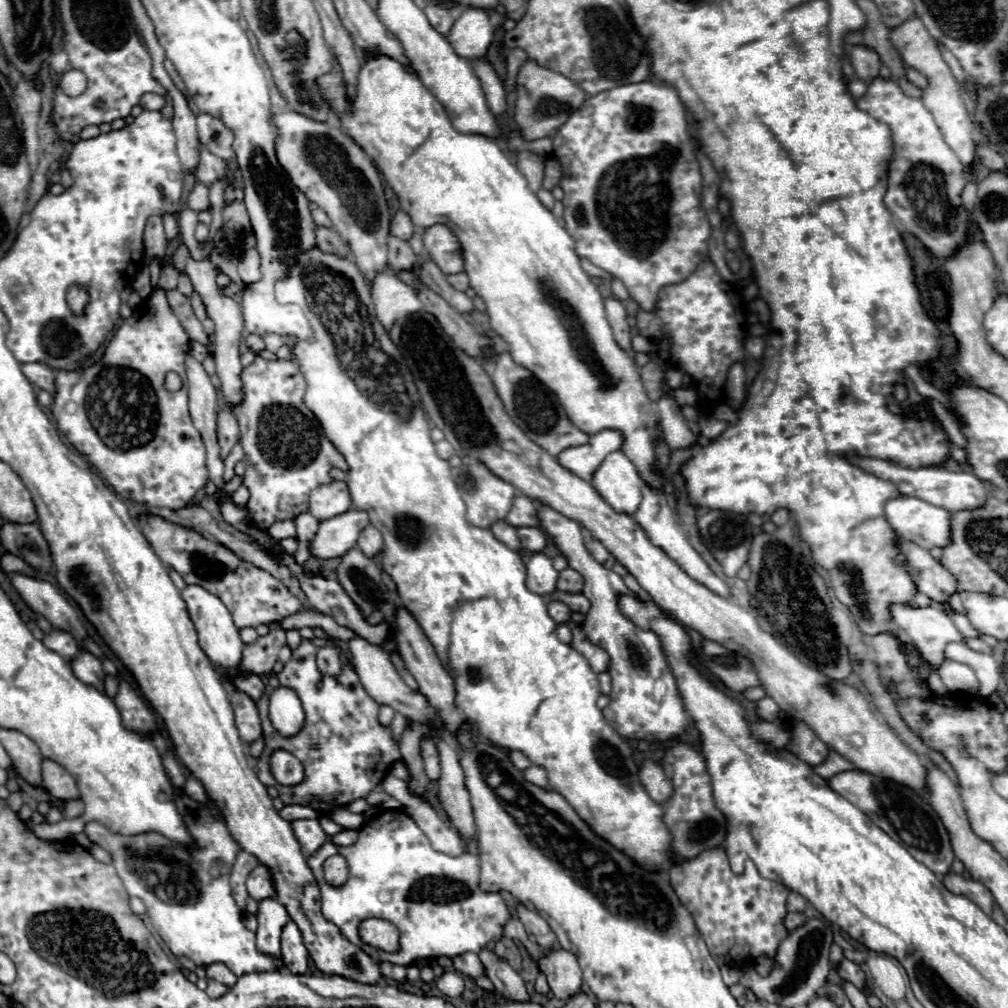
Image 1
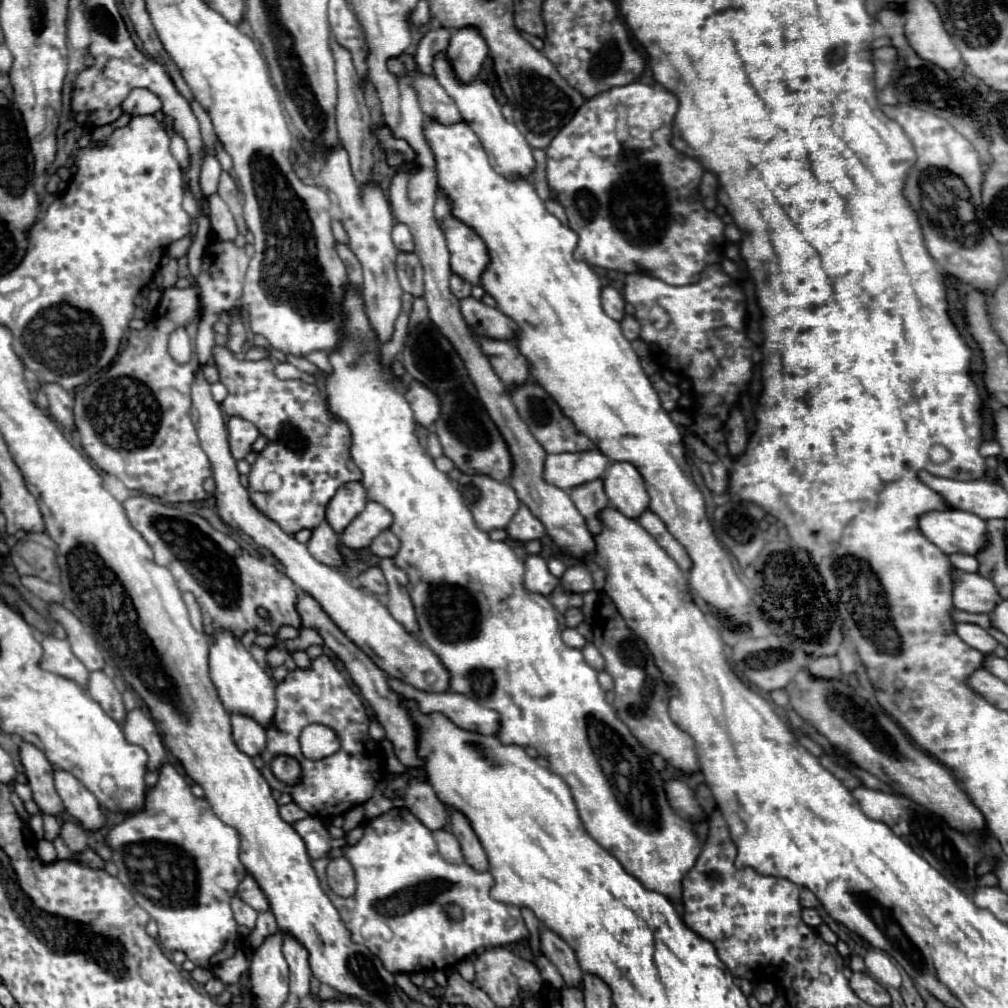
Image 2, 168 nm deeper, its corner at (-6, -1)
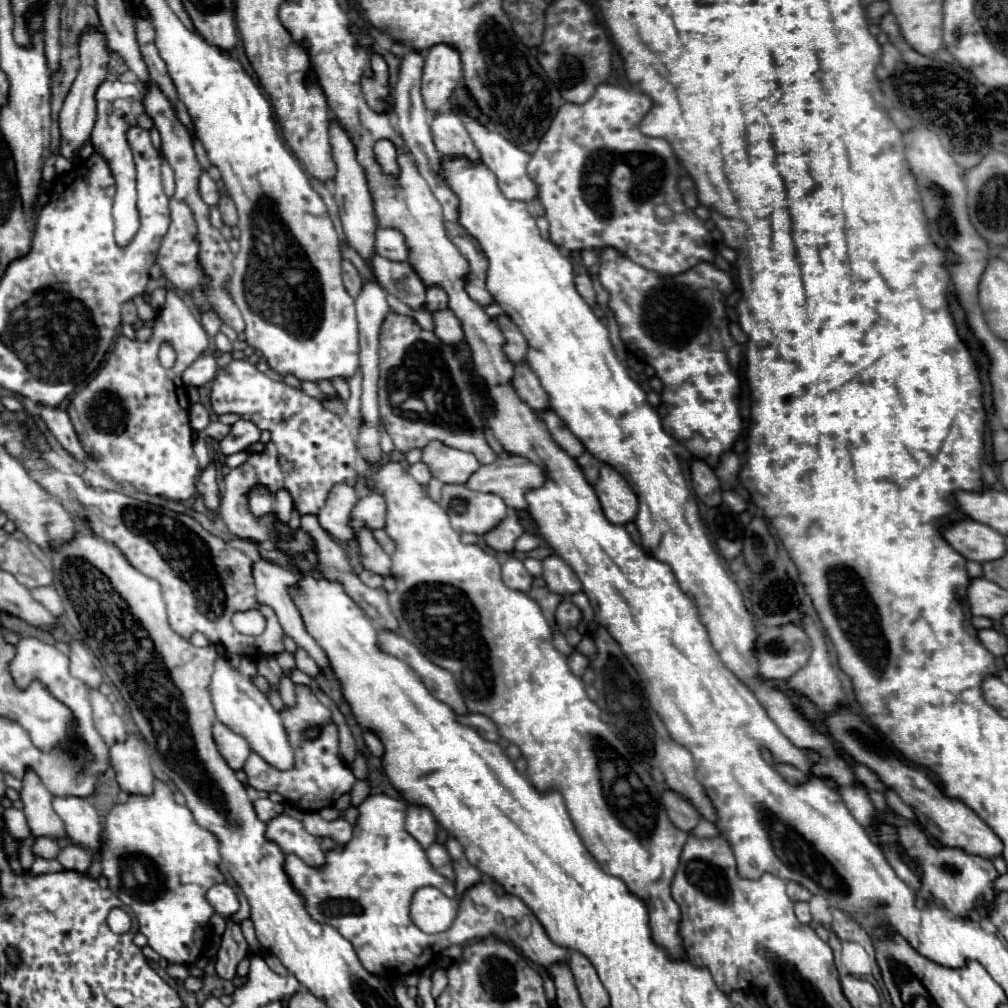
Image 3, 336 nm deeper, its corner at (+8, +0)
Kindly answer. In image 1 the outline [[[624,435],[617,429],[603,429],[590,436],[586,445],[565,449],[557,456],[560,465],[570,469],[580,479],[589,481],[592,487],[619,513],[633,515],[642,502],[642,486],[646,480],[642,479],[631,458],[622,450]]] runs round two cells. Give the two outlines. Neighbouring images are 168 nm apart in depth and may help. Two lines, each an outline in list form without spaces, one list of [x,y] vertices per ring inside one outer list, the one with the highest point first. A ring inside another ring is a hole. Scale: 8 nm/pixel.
[[[603,429],[590,436],[586,445],[565,449],[557,456],[560,465],[570,469],[584,481],[591,481],[593,473],[608,454],[622,450],[624,435],[617,429]]]
[[[617,450],[601,461],[589,483],[615,511],[633,515],[642,502],[645,482],[631,458]]]

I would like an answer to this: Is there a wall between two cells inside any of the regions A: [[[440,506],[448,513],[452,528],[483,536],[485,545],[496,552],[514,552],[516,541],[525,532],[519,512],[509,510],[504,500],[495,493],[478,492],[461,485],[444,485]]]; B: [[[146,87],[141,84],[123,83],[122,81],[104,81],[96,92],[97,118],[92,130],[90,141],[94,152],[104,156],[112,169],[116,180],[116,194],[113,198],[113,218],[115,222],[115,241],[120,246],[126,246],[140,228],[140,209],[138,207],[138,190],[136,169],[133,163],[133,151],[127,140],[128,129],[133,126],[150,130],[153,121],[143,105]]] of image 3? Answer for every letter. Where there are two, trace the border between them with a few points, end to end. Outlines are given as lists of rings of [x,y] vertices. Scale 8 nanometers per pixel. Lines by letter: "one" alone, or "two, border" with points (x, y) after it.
A: two, border (509, 510), (504, 518), (483, 536)
B: one

